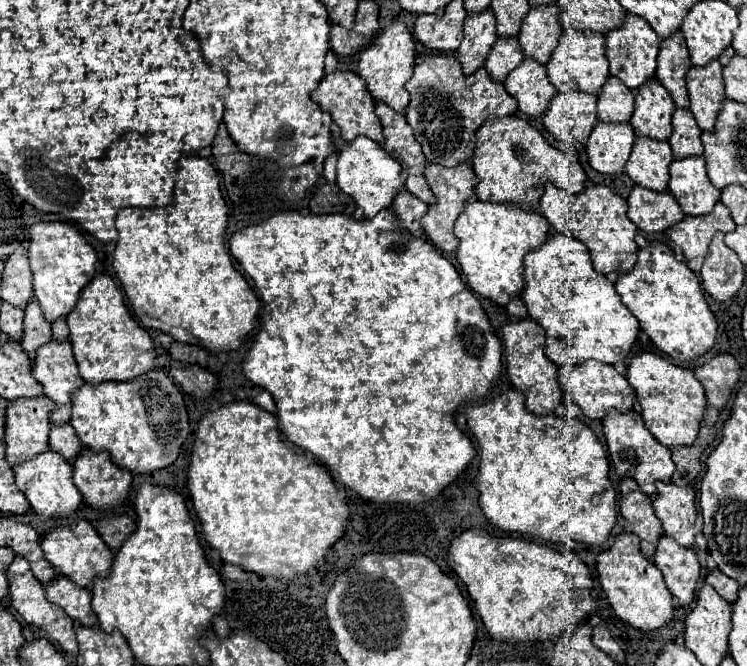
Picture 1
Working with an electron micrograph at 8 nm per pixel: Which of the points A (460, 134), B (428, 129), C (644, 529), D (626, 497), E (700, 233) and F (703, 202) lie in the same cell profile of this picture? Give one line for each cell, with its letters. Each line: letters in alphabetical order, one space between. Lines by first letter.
A B
C D
E
F

